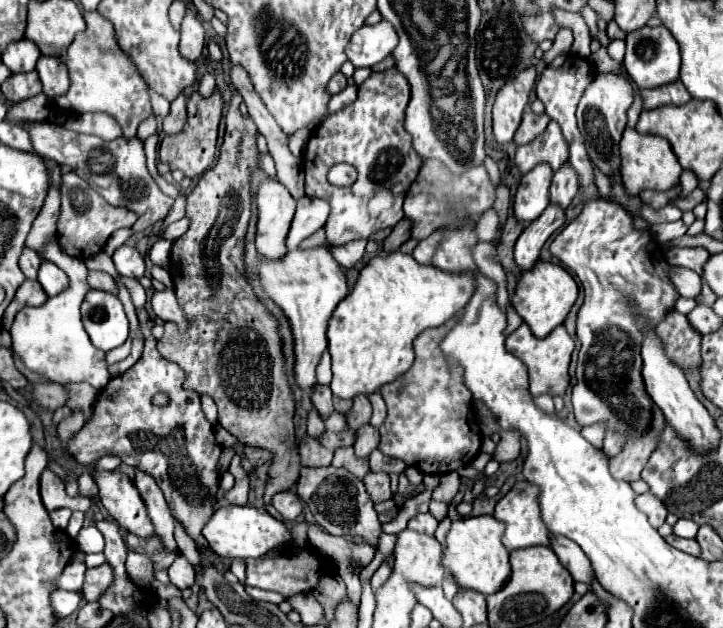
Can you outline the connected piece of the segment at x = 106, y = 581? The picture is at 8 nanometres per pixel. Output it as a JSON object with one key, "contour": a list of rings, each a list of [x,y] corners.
{"contour":[[[102,564],[98,568],[90,568],[86,570],[86,580],[82,586],[82,598],[86,602],[94,602],[100,598],[100,594],[110,586],[110,580],[114,578],[112,574],[112,566],[110,564]]]}

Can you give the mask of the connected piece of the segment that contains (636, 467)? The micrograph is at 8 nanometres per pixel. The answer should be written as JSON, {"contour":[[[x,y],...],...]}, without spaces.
{"contour":[[[654,404],[652,432],[648,432],[648,436],[636,436],[636,440],[628,440],[628,444],[624,446],[624,452],[620,452],[620,456],[616,458],[610,458],[612,476],[624,482],[640,480],[640,472],[644,470],[650,454],[656,450],[662,430],[664,430],[664,418],[658,406]]]}

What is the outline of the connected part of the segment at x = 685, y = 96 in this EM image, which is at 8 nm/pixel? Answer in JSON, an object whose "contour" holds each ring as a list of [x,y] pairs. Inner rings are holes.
{"contour":[[[680,80],[672,82],[672,84],[666,84],[666,86],[660,86],[660,88],[642,90],[640,94],[642,94],[644,110],[654,110],[658,106],[668,106],[668,104],[682,106],[692,98]]]}

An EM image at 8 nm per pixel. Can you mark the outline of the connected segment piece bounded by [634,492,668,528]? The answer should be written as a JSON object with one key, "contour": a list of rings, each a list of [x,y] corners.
{"contour":[[[650,492],[636,496],[634,504],[636,504],[638,510],[642,510],[642,512],[648,516],[648,520],[650,520],[650,524],[652,524],[654,528],[660,528],[660,526],[666,522],[668,510],[666,510],[664,504],[662,504],[656,496],[652,496]]]}

